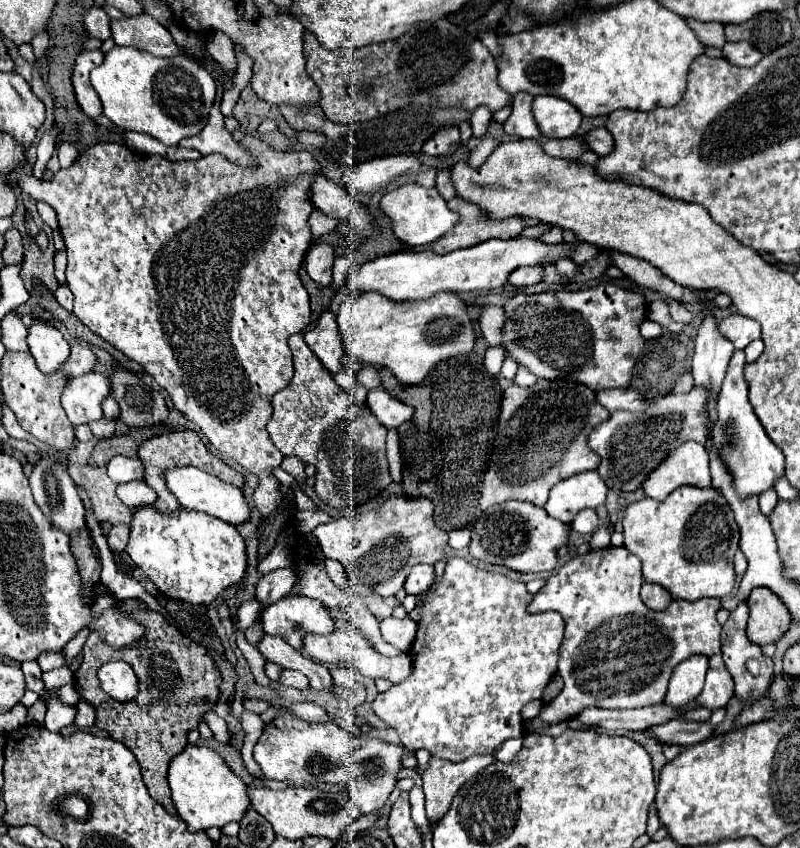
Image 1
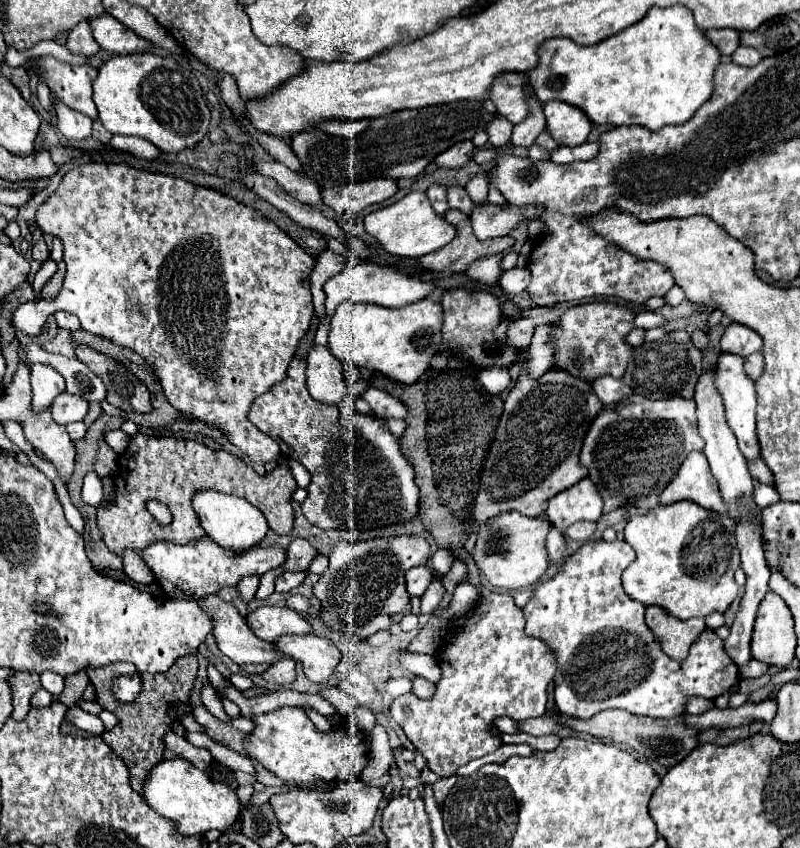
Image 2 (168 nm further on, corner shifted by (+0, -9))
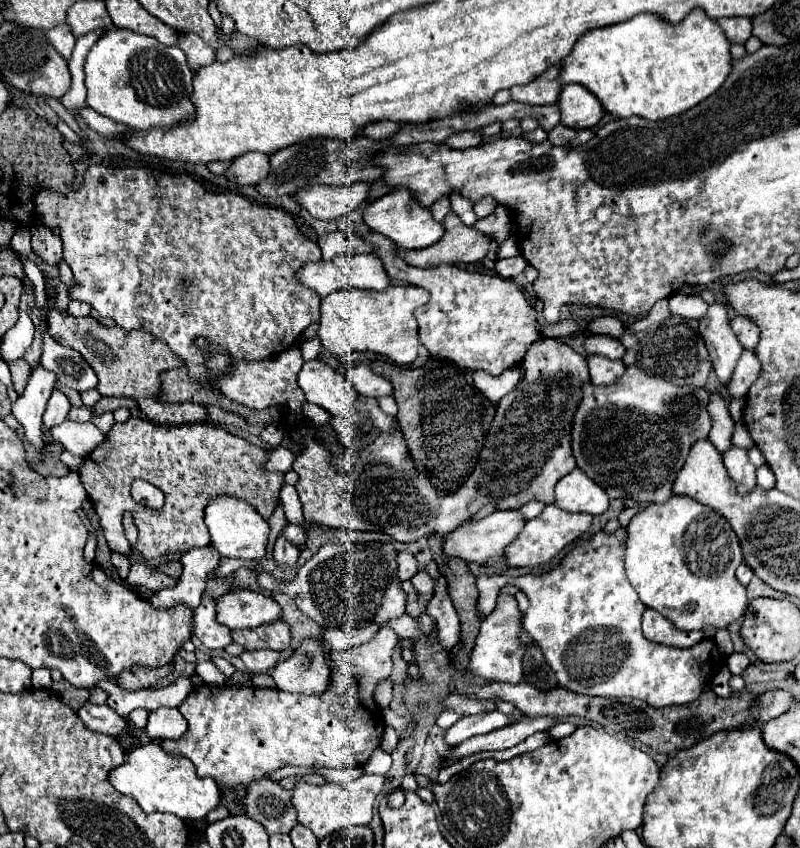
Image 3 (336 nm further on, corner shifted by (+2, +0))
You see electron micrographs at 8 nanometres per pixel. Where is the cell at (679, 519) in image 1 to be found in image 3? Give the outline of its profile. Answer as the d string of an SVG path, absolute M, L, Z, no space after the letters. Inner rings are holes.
M673 494L663 504L649 504L629 524L629 540L625 550L627 580L637 588L641 602L647 608L657 610L679 630L703 630L713 628L705 638L713 640L717 630L727 628L745 614L747 594L735 578L735 568L743 562L737 536L729 522L709 506L697 500Z

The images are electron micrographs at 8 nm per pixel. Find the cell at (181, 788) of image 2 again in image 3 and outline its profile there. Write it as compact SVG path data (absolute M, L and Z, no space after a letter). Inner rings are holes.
M157 742L141 744L125 754L125 762L109 772L111 786L137 800L137 804L149 812L169 812L181 820L205 818L221 800L221 792L211 778L199 778L193 774L193 764L183 756L169 756Z

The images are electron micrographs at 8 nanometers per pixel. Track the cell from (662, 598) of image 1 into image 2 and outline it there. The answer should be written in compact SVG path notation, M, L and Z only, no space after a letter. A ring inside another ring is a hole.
M655 605L647 607L645 621L649 629L659 637L663 651L675 661L683 661L687 657L687 649L691 641L695 641L695 637L705 627L703 619L689 619L689 623L679 621L675 617L669 617L669 613L663 607L655 607Z

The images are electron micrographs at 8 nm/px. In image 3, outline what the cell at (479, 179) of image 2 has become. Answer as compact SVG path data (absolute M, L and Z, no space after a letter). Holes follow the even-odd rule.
M485 196L483 200L479 200L479 202L475 204L475 214L477 214L479 218L485 218L485 216L491 214L495 208L497 208L497 202L495 202L491 196Z

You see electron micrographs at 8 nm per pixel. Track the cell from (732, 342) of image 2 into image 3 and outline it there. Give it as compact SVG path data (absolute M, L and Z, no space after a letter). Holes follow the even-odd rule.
M735 316L731 320L731 328L733 328L735 336L739 338L739 342L741 342L741 346L745 350L753 350L757 346L757 342L759 342L759 328L749 318Z

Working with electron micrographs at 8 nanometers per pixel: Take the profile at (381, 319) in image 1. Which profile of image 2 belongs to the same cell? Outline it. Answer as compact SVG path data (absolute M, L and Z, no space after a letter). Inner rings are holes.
M423 299L403 309L387 309L371 303L341 303L331 319L329 349L342 362L379 371L391 381L411 385L427 369L443 343L443 309L437 301Z

